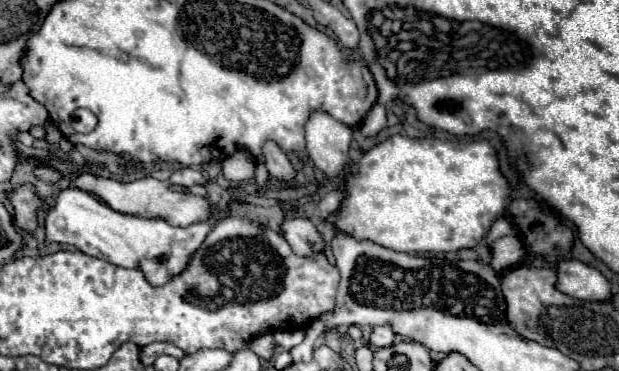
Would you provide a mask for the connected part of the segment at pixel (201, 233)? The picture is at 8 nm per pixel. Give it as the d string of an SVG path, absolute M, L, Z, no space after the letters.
M67 188L57 196L55 206L45 218L46 244L63 242L73 244L81 252L109 260L121 268L139 268L151 286L165 286L171 278L185 272L191 256L199 250L211 226L197 222L191 226L171 226L165 220L135 218L113 212L109 206L99 202L79 188Z

